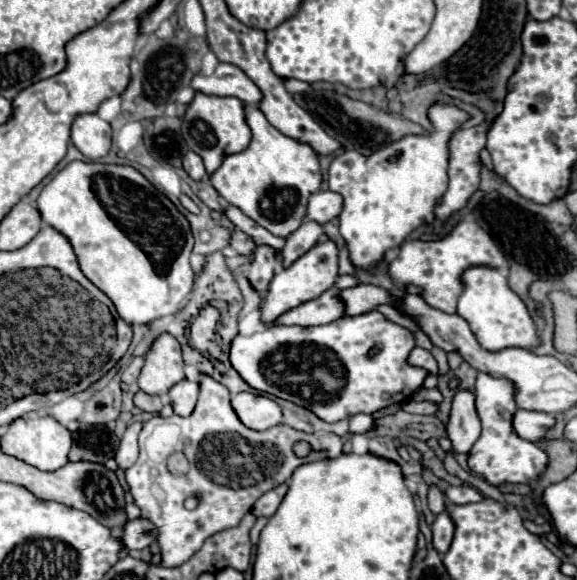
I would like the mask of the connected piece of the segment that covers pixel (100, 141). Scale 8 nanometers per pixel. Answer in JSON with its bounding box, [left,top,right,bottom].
[71,113,111,159]

